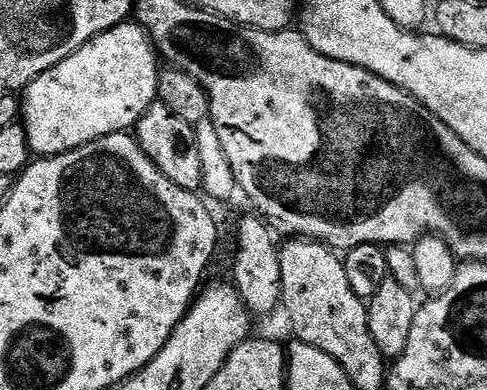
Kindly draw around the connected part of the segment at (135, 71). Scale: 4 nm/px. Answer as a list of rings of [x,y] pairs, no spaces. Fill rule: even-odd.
[[[125,20],[112,30],[92,38],[83,48],[74,51],[54,68],[42,72],[24,87],[22,125],[29,151],[36,156],[51,156],[73,150],[107,134],[131,131],[146,108],[150,108],[150,104],[157,101],[156,88],[161,69],[156,47],[140,23],[135,20]]]

